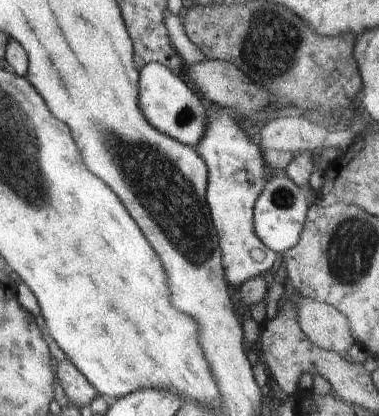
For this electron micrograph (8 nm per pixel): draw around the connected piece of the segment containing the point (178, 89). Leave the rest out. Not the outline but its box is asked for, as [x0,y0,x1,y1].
[139,62,211,146]

